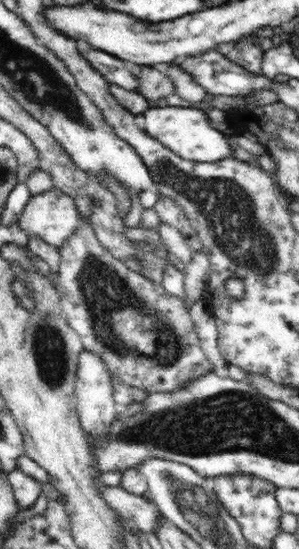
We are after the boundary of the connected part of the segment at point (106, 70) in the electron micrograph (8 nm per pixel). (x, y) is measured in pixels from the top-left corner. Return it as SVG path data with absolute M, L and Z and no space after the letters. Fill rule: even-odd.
M90 48L80 53L86 57L92 67L98 69L98 72L109 83L129 91L138 91L139 77L132 75L132 72L128 69L127 61L100 49Z

